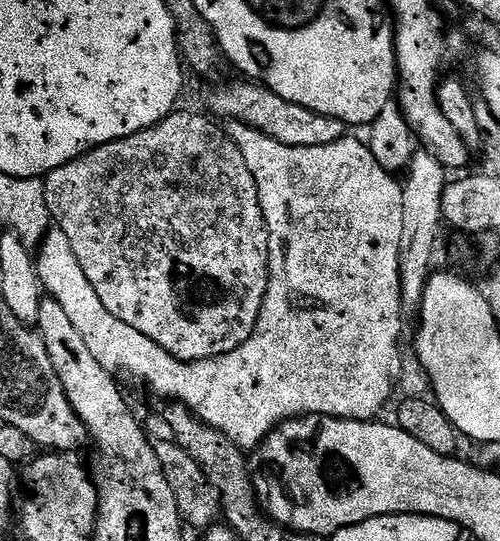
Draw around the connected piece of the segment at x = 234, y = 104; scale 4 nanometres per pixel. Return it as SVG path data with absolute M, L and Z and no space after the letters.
M249 79L242 81L222 85L211 95L210 105L219 113L219 118L227 117L227 122L252 127L288 147L328 147L328 143L336 143L347 136L348 127L340 119L308 111L308 107L300 107L300 103L288 103L288 99L280 99L280 95L261 83Z

